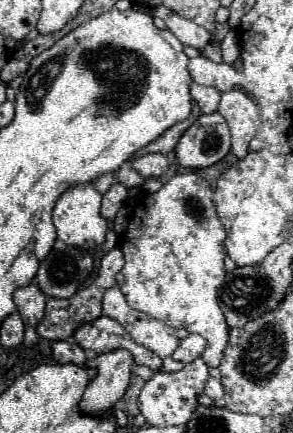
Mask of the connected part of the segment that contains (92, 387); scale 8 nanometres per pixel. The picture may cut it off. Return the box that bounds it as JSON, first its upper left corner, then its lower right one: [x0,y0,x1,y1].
[79,351,133,417]

